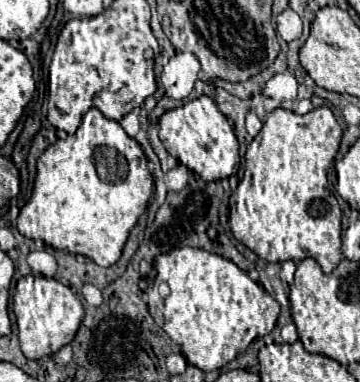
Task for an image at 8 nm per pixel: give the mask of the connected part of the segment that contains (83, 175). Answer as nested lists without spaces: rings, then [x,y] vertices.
[[[91,108],[73,136],[51,144],[37,160],[31,200],[21,208],[17,230],[31,240],[43,240],[55,250],[83,254],[99,266],[119,260],[129,230],[137,224],[153,194],[147,158],[119,122]]]

